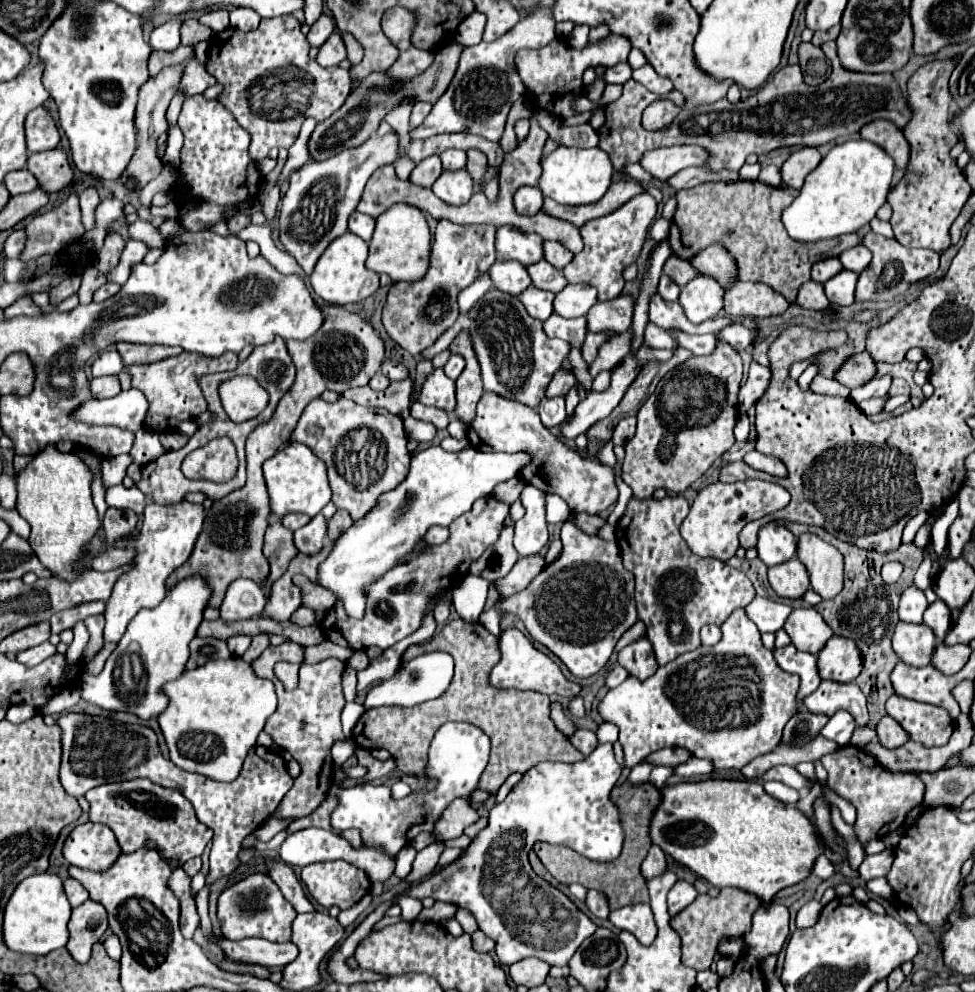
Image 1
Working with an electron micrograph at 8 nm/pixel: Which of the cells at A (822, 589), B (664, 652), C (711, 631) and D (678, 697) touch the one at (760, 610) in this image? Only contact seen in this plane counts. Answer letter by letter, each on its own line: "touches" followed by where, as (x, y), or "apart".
A: apart
B: touches (750, 601)
C: apart
D: touches (752, 621)

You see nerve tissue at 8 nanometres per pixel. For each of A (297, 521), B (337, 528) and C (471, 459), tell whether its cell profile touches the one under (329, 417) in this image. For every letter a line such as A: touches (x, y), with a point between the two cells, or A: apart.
A: apart
B: touches (348, 513)
C: touches (387, 491)

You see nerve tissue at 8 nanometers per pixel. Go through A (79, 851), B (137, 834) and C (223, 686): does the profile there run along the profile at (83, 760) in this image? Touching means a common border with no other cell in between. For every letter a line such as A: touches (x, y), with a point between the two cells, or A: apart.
A: apart
B: touches (163, 786)
C: touches (210, 776)

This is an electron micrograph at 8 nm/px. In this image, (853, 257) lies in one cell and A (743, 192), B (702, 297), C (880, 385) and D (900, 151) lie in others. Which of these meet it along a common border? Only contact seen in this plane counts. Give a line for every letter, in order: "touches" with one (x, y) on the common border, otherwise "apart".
A: touches (850, 248)
B: apart
C: apart
D: apart

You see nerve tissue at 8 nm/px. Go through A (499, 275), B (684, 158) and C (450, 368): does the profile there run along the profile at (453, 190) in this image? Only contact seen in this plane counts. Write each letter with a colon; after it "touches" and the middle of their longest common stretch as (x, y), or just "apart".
A: apart
B: apart
C: apart

